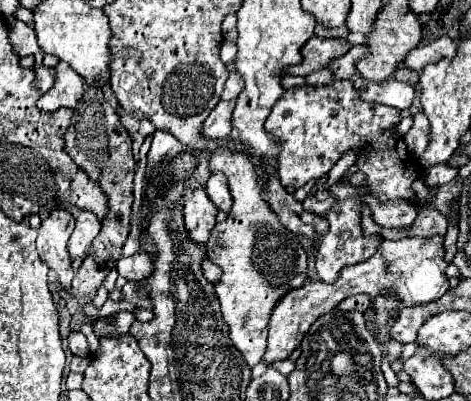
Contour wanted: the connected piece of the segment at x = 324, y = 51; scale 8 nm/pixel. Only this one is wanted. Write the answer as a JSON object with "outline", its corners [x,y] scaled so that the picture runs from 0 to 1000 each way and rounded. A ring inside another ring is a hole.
{"outline":[[[656,95],[652,110],[643,110],[639,135],[643,135],[643,155],[635,165],[618,165],[609,170],[609,185],[622,190],[656,190],[673,175],[694,170],[711,145],[732,140],[732,130],[745,120],[745,110],[732,95]]]}

